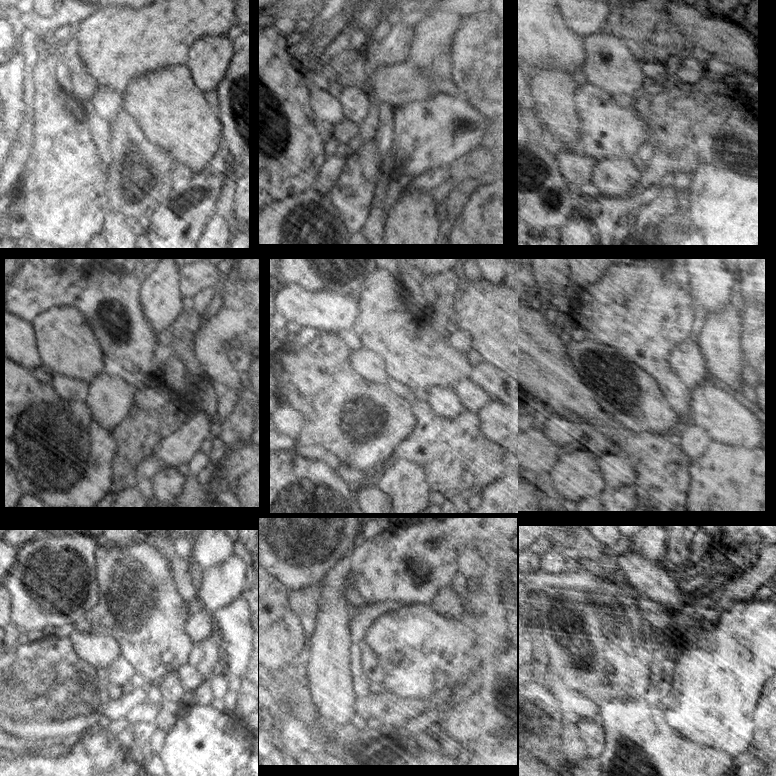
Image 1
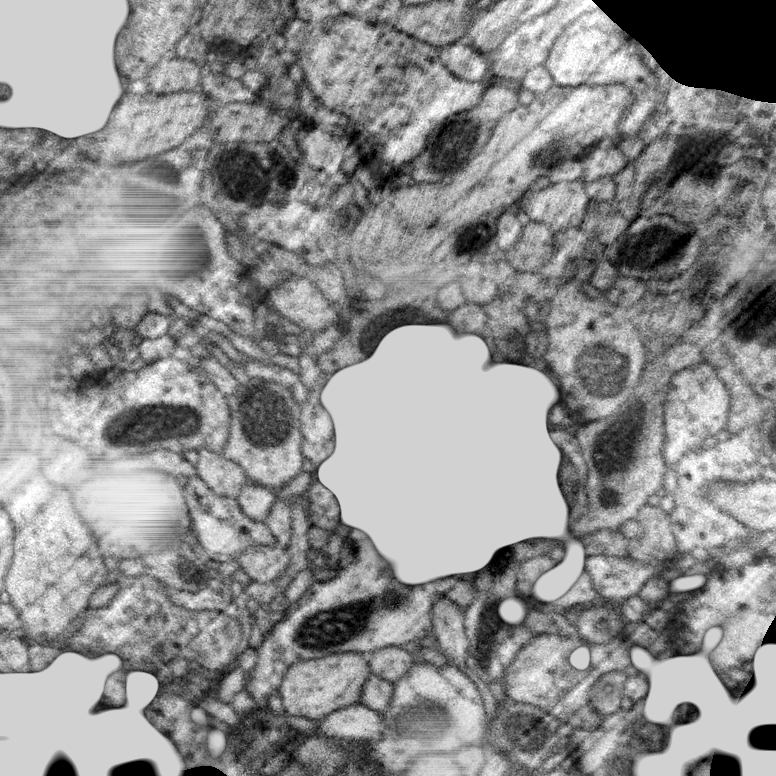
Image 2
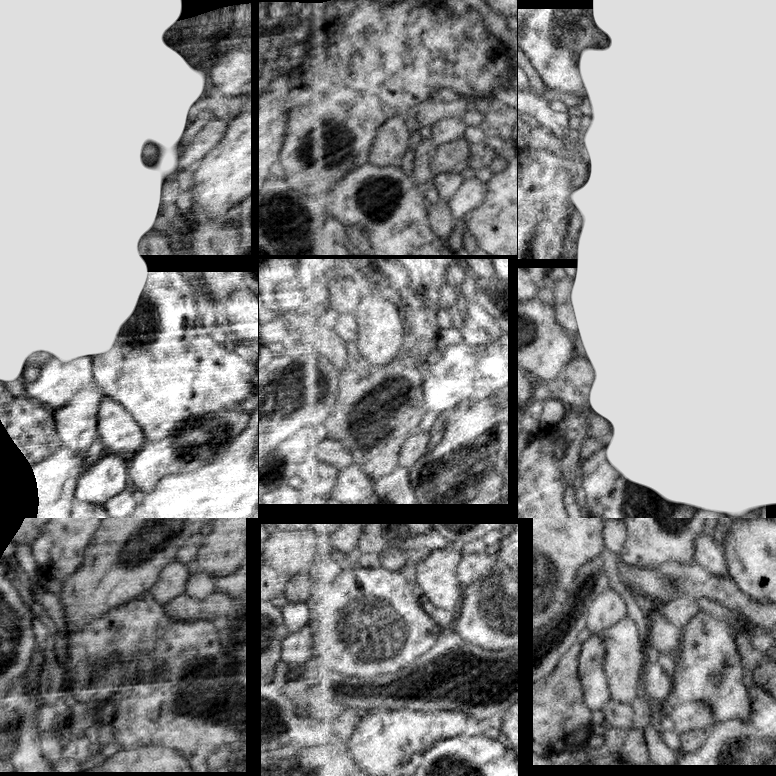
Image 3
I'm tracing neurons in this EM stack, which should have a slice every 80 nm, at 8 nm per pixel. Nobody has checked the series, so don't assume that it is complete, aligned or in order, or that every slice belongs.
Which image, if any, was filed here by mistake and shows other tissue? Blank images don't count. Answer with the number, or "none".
none

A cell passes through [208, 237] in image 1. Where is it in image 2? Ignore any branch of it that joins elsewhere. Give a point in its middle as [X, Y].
[258, 501]

